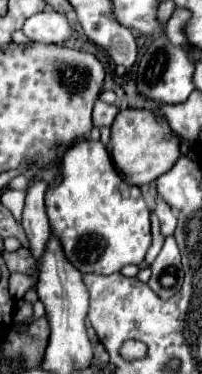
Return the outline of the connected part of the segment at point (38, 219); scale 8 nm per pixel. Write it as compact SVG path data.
M35 181L27 189L23 219L21 219L21 225L29 237L29 243L31 243L29 251L37 261L41 259L41 255L45 251L45 243L49 239L49 219L47 219L45 203L43 203L45 189L47 189L45 181Z

